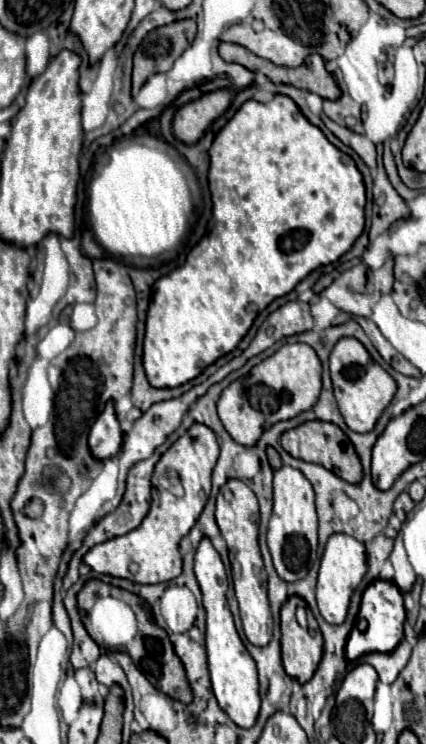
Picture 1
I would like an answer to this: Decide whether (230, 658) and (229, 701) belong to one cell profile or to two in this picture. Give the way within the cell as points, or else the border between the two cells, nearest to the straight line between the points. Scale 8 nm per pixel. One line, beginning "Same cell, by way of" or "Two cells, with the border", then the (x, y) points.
Same cell, by way of (238, 695)

